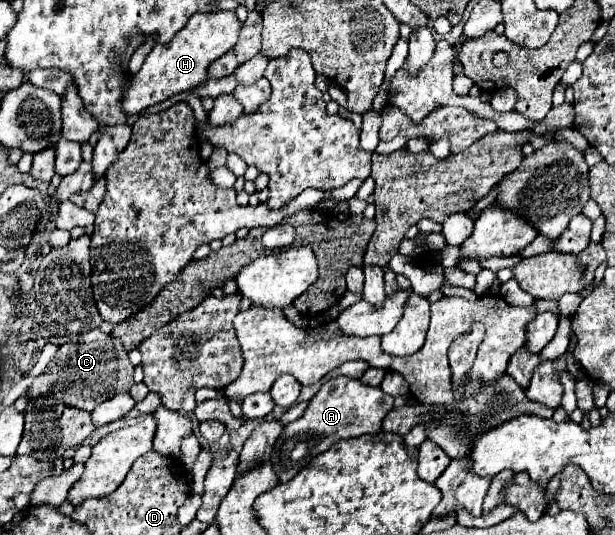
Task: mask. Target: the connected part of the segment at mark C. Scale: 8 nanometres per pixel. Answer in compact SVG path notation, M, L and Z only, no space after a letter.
M100 329L88 331L80 335L76 343L64 343L56 357L50 361L46 371L38 375L30 387L28 403L36 401L38 397L46 395L58 395L62 403L70 407L78 407L84 411L94 411L102 401L122 393L130 391L134 385L134 365L128 359L128 351L124 349L120 339L112 339L112 335L102 333Z

